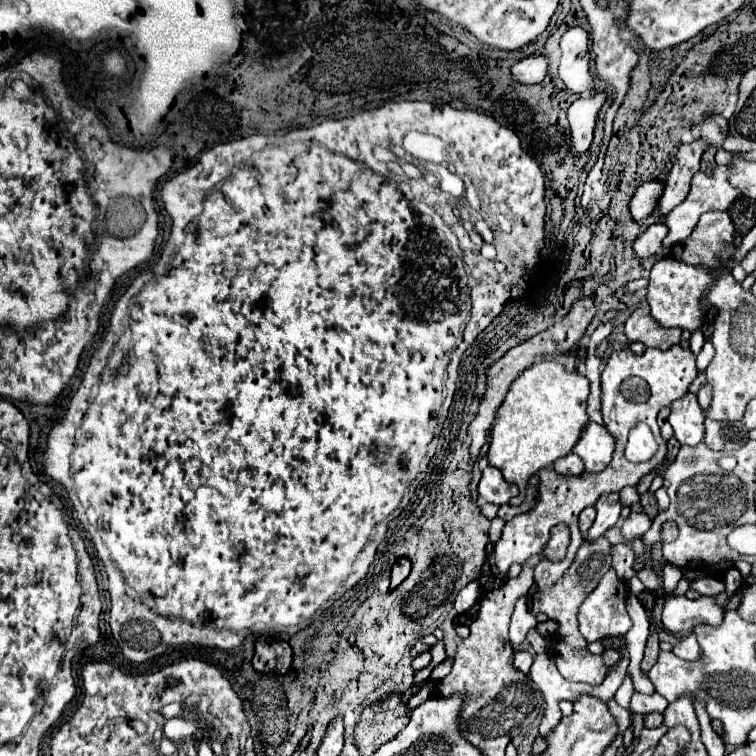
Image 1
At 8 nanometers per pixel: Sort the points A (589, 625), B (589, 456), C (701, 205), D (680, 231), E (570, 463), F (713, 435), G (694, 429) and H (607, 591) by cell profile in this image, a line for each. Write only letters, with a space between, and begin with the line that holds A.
A H
B
C D
E
F
G

